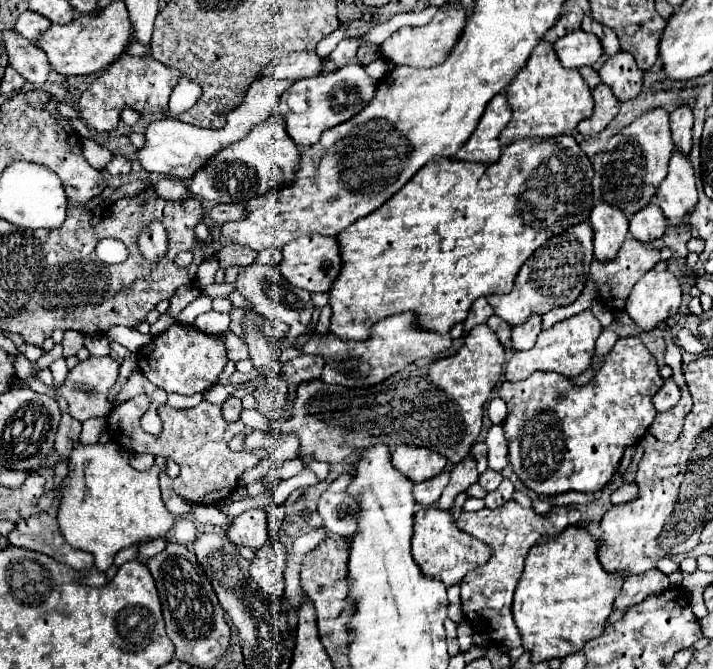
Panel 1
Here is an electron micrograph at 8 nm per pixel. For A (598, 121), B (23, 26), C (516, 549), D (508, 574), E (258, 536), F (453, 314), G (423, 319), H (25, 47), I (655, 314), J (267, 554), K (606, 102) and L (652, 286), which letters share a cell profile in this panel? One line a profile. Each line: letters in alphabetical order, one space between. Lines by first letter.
A K
B
C D
E
F G
H
I L
J

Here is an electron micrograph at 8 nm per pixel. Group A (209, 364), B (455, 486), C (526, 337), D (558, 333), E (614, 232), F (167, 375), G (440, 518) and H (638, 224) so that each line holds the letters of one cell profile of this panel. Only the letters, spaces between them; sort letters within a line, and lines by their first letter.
A F
B
C
D
E
G
H

